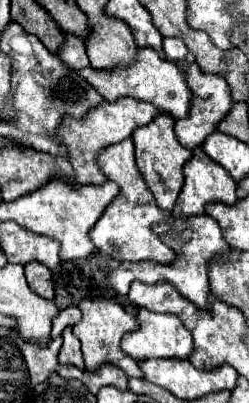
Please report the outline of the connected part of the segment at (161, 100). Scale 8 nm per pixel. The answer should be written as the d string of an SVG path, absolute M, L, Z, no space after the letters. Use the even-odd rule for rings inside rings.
M139 48L139 54L137 54L137 60L131 64L131 66L121 66L121 70L113 70L113 72L101 72L101 70L93 70L91 66L79 70L81 78L85 78L107 102L115 102L119 98L125 98L125 96L133 96L137 100L143 100L143 102L151 102L155 104L157 108L163 108L167 110L173 118L185 118L189 114L189 106L193 102L193 92L187 84L187 74L159 58L159 54L151 48Z

